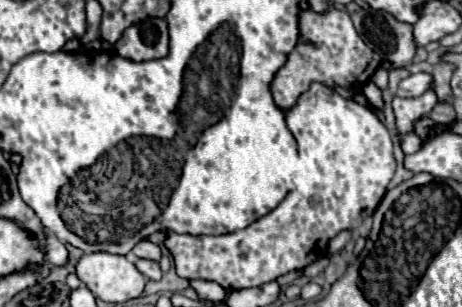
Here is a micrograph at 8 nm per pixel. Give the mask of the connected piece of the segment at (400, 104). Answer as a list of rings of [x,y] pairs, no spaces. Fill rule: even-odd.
[[[434,88],[426,90],[418,98],[400,98],[400,96],[394,96],[392,108],[394,108],[394,114],[396,114],[396,124],[398,124],[400,136],[412,132],[414,130],[414,122],[418,118],[422,118],[422,116],[428,116],[436,102],[438,102],[438,98],[434,94]]]

